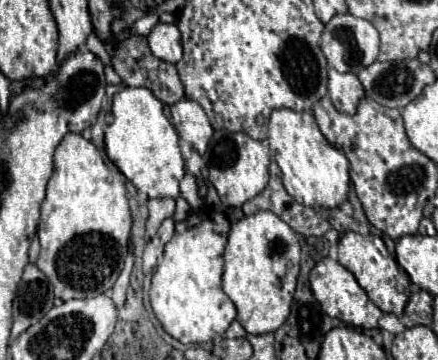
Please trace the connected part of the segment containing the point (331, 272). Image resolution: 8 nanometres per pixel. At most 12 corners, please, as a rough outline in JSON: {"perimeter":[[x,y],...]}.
{"perimeter":[[325,257],[309,285],[329,317],[375,329],[383,311],[351,271]]}

